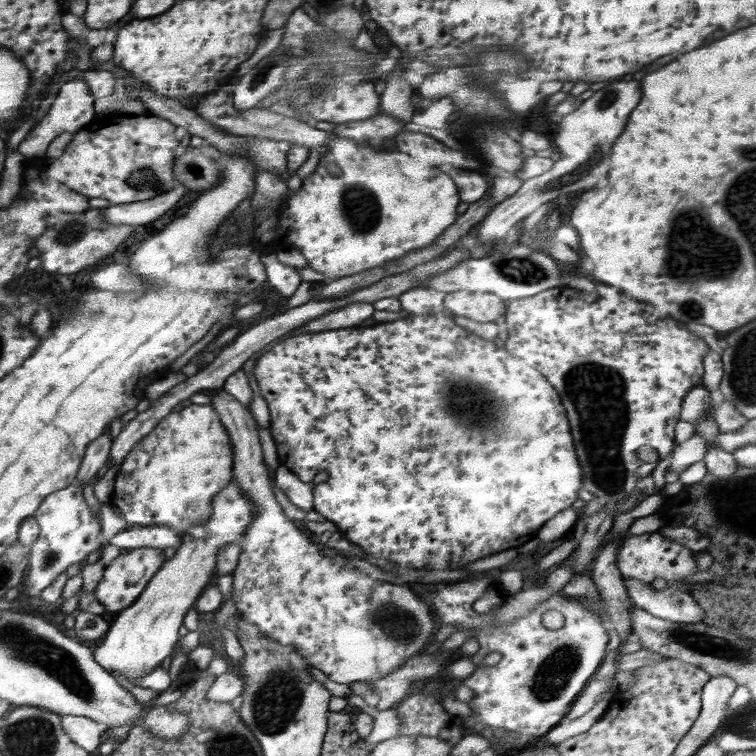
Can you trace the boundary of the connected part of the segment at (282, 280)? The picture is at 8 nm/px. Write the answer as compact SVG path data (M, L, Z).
M276 253L262 256L262 264L264 264L267 274L267 285L276 294L285 298L286 296L291 297L296 292L301 279L295 267L280 263L276 258Z

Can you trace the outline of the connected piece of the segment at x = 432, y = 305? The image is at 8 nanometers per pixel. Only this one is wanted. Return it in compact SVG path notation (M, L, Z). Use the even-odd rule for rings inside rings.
M428 287L412 288L412 290L404 292L398 300L400 300L402 308L412 315L435 315L446 313L443 305L446 295L444 292L439 293Z

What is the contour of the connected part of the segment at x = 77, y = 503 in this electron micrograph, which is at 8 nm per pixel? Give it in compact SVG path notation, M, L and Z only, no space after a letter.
M76 484L49 494L34 511L33 517L39 524L38 539L30 545L28 559L28 579L25 581L26 596L39 596L72 564L83 564L87 556L99 550L106 540L101 536L101 521L90 510L82 487Z

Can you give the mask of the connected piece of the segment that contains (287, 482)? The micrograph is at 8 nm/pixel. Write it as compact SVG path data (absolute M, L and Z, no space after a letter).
M279 466L276 469L276 476L274 476L274 484L286 494L288 500L290 500L294 506L305 511L313 508L311 484L300 481L290 469Z

